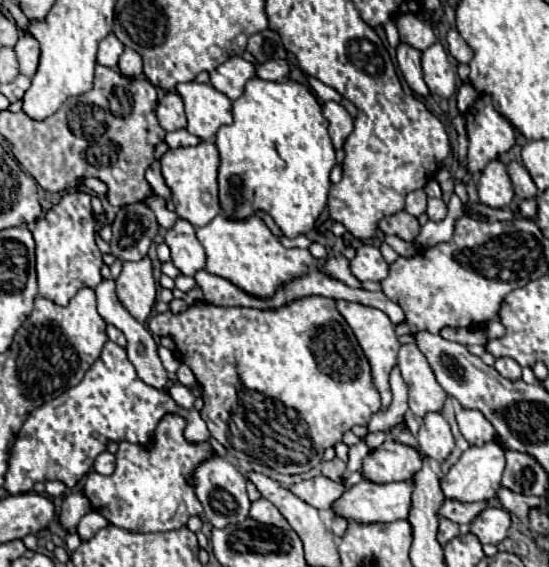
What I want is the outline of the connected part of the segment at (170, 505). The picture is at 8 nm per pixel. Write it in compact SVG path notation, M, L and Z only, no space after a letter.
M167 415L159 425L157 425L157 439L153 447L143 447L143 445L133 445L127 441L119 443L117 451L117 463L113 475L105 476L99 473L89 473L87 483L85 483L85 493L97 513L107 517L111 525L117 525L127 531L135 533L149 533L149 531L173 531L183 527L191 517L201 517L203 515L203 505L199 499L195 499L195 487L191 487L191 471L207 459L207 455L217 455L215 449L203 441L203 443L187 443L183 437L185 429L185 417L181 415Z

